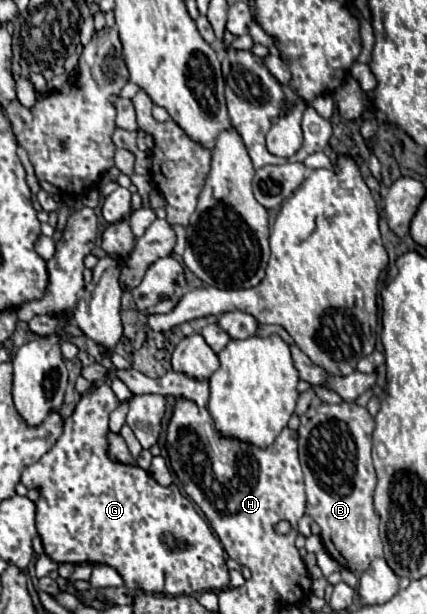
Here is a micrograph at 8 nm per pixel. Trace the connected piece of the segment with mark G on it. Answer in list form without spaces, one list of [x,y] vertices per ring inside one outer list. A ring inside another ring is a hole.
[[[99,384],[99,386],[93,386],[89,388],[79,404],[75,406],[73,414],[69,418],[65,418],[63,422],[63,434],[59,436],[59,440],[55,442],[55,446],[43,454],[43,458],[31,466],[25,468],[23,476],[21,476],[21,482],[25,486],[39,486],[41,490],[41,498],[37,502],[37,532],[43,540],[43,548],[45,548],[45,554],[55,560],[57,564],[63,564],[63,562],[69,562],[69,564],[107,564],[111,566],[113,570],[117,570],[125,582],[125,586],[129,590],[133,590],[133,584],[137,588],[141,588],[143,592],[149,592],[149,594],[171,594],[171,596],[177,596],[177,594],[195,594],[195,592],[205,592],[205,590],[223,590],[229,586],[229,572],[227,572],[227,566],[225,566],[225,550],[221,546],[221,542],[213,536],[213,530],[211,526],[207,524],[205,518],[201,518],[195,510],[195,506],[191,504],[189,498],[185,498],[179,488],[175,484],[169,484],[169,486],[159,486],[155,482],[155,478],[145,472],[143,468],[139,466],[127,466],[127,464],[121,464],[117,460],[111,460],[107,458],[109,454],[109,440],[107,440],[107,434],[109,434],[109,414],[119,406],[119,400],[115,396],[115,392],[111,390],[109,384]]]

